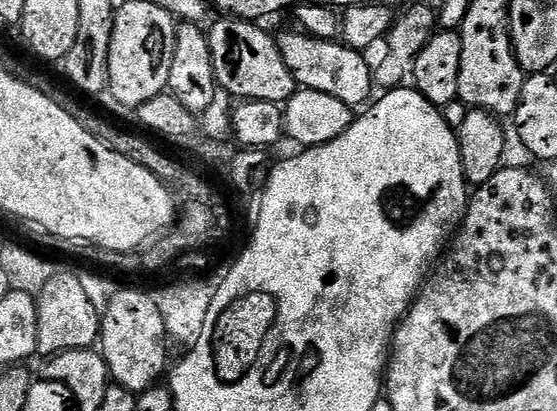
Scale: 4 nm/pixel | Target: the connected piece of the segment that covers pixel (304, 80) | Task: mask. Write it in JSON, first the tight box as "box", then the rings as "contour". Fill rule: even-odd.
{"box":[278,30,374,110],"contour":[[[303,30],[295,31],[284,32],[278,36],[278,51],[297,85],[300,88],[322,90],[322,94],[330,94],[330,98],[338,98],[338,102],[346,102],[346,106],[350,106],[354,110],[359,109],[359,104],[367,105],[369,103],[368,95],[371,94],[372,88],[374,89],[374,72],[370,66],[368,69],[368,64],[364,61],[365,57],[361,53],[355,52],[353,48],[344,47],[343,43],[336,40],[319,40]]]}

